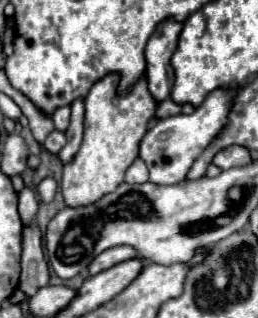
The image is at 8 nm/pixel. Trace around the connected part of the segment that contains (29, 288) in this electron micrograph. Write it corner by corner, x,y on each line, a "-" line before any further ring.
33,224
23,230
23,256
21,256
19,288
27,296
33,296
39,288
43,288
47,284
49,284
49,266
43,256
41,232

